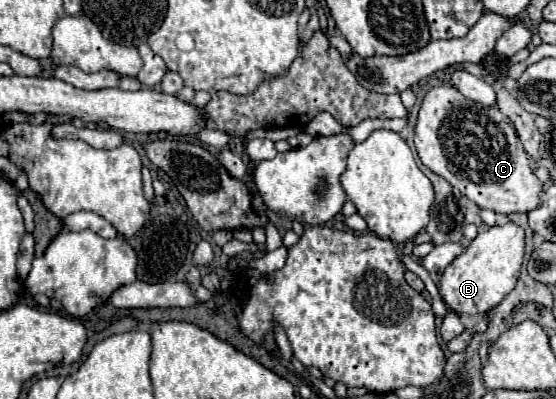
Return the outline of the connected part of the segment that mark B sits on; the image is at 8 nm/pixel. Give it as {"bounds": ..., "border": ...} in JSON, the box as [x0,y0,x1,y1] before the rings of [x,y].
{"bounds":[440,221,524,315],"border":[[[512,221],[480,229],[474,241],[458,255],[440,279],[440,295],[448,307],[466,315],[486,315],[514,289],[524,259],[524,229]]]}

